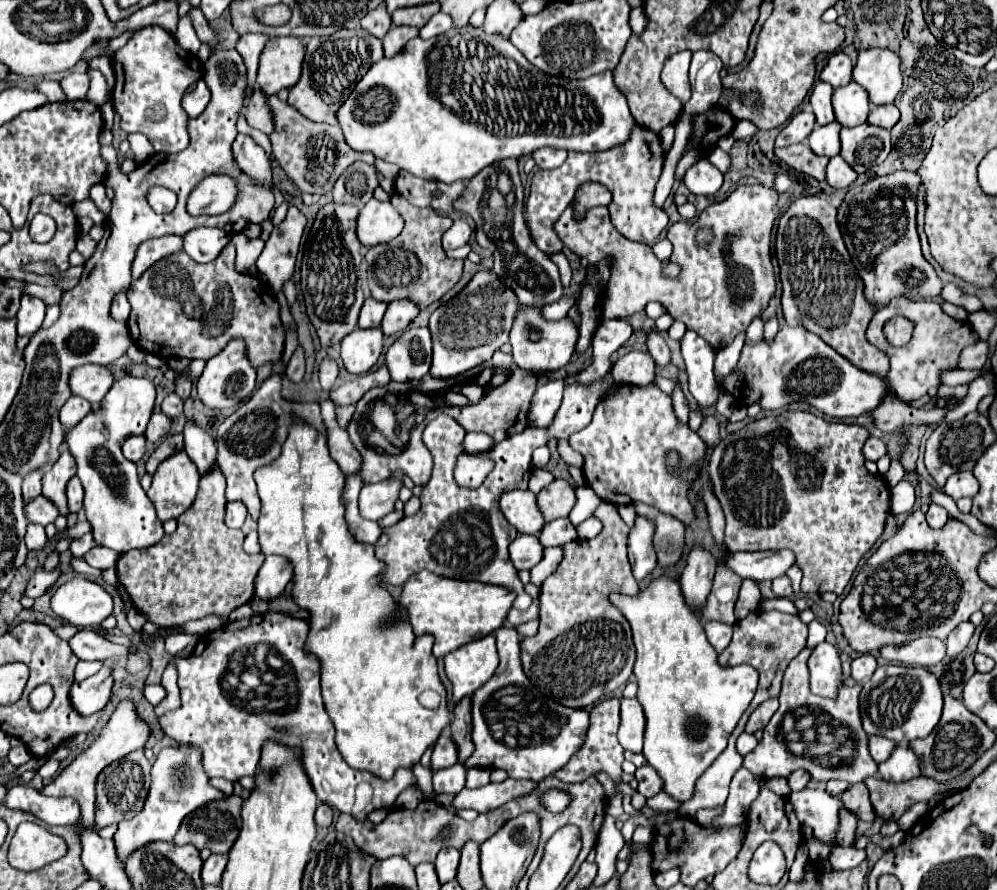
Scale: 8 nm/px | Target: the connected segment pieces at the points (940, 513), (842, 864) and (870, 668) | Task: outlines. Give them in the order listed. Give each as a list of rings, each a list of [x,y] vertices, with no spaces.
[[[932,502],[930,508],[928,508],[928,512],[926,512],[926,520],[928,520],[928,524],[932,528],[942,528],[946,524],[946,520],[948,520],[948,512],[942,506],[938,506],[938,504]]]
[[[835,845],[828,859],[835,870],[846,870],[855,868],[861,864],[866,857],[865,849],[860,850],[855,847]]]
[[[862,654],[856,660],[852,660],[852,672],[850,672],[850,676],[856,682],[864,682],[864,680],[868,680],[874,674],[876,666],[878,664],[876,664],[876,658],[872,654]]]

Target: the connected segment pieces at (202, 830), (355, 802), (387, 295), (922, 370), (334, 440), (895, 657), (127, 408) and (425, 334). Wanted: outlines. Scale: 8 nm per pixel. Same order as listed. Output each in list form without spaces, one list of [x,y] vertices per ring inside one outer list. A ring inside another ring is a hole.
[[[236,794],[224,796],[220,800],[212,800],[200,808],[196,808],[182,820],[180,830],[174,836],[174,842],[178,846],[194,844],[198,850],[210,848],[214,854],[228,854],[240,832],[240,808],[242,808],[242,798]]]
[[[266,612],[266,614],[256,614],[252,618],[228,622],[224,626],[220,626],[218,630],[200,636],[194,652],[176,664],[182,708],[176,712],[164,714],[160,718],[160,726],[168,738],[176,740],[176,744],[180,744],[180,746],[186,744],[190,748],[202,750],[202,768],[204,768],[206,776],[210,776],[210,778],[218,776],[218,778],[226,778],[230,782],[236,782],[242,776],[254,776],[258,760],[260,760],[260,748],[262,748],[264,740],[276,738],[276,740],[282,740],[286,744],[298,744],[304,750],[304,770],[308,772],[308,778],[312,780],[312,786],[316,790],[318,800],[326,802],[328,806],[332,806],[340,812],[352,814],[356,820],[366,820],[372,810],[392,806],[396,802],[398,794],[404,788],[414,786],[416,780],[414,780],[414,774],[408,770],[396,772],[396,776],[392,780],[376,780],[376,776],[372,776],[370,772],[356,772],[354,768],[350,768],[344,762],[344,758],[340,756],[336,742],[334,742],[334,724],[332,724],[330,716],[326,714],[324,702],[320,696],[318,658],[306,650],[308,630],[310,630],[310,626],[306,620],[292,618],[284,612]],[[258,644],[268,644],[276,652],[276,656],[280,656],[284,666],[270,680],[266,680],[266,694],[264,696],[258,696],[256,692],[250,692],[250,690],[244,696],[244,694],[232,690],[228,684],[222,684],[222,678],[226,674],[228,660],[236,652],[256,648]]]
[[[396,194],[392,196],[392,206],[404,218],[404,230],[392,242],[372,246],[366,252],[368,286],[376,300],[388,304],[396,298],[408,298],[424,310],[434,300],[442,298],[462,276],[462,260],[452,260],[442,250],[442,234],[452,226],[452,220],[432,208],[412,208],[412,204],[400,200]]]
[[[894,298],[888,306],[876,312],[868,324],[866,338],[886,350],[890,356],[890,370],[886,376],[866,372],[840,356],[816,334],[806,328],[780,328],[772,344],[760,342],[756,346],[744,346],[736,370],[722,380],[722,388],[734,396],[738,404],[758,402],[762,410],[776,410],[792,402],[808,402],[832,418],[856,418],[876,410],[886,396],[894,396],[902,402],[912,402],[930,388],[940,386],[940,376],[950,370],[958,370],[960,354],[966,346],[974,346],[980,338],[968,322],[948,316],[940,302]],[[894,316],[904,316],[914,322],[912,340],[902,348],[888,346],[882,326]]]
[[[320,402],[322,408],[322,420],[328,428],[328,446],[330,446],[330,456],[338,462],[338,466],[346,472],[358,472],[362,464],[360,452],[352,446],[348,432],[338,426],[336,414],[334,414],[334,404],[332,402]]]
[[[916,638],[902,646],[884,646],[880,656],[890,662],[900,662],[906,666],[934,666],[946,656],[946,644],[938,638]]]
[[[124,376],[114,382],[100,402],[98,412],[82,418],[66,436],[66,444],[76,458],[78,478],[84,486],[86,520],[92,526],[92,536],[98,546],[106,546],[118,554],[150,548],[164,536],[162,522],[152,500],[140,486],[136,464],[122,456],[122,442],[132,434],[144,434],[152,416],[156,400],[156,386],[148,378]]]
[[[428,328],[406,330],[386,352],[386,366],[394,382],[420,380],[430,370],[432,340]]]

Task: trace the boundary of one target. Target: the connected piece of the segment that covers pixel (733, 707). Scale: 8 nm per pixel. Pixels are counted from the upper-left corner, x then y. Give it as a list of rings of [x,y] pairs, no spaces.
[[[668,576],[652,580],[650,586],[646,590],[640,590],[640,594],[636,596],[612,594],[612,600],[612,604],[616,604],[624,612],[632,626],[634,646],[638,654],[634,664],[634,676],[638,680],[638,702],[642,704],[646,716],[644,758],[662,778],[662,792],[666,792],[678,802],[686,802],[694,796],[696,780],[722,754],[728,744],[728,736],[736,728],[748,704],[752,702],[758,686],[758,672],[752,666],[718,666],[718,654],[708,644],[700,618],[692,616],[692,610],[684,604],[678,582]]]

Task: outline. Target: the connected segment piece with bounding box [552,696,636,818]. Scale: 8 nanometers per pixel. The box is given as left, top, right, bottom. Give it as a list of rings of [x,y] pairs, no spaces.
[[[608,696],[604,700],[600,700],[592,710],[590,710],[590,726],[584,738],[584,744],[578,748],[578,752],[570,758],[568,764],[564,764],[560,770],[556,770],[552,776],[568,782],[568,784],[576,784],[576,782],[584,782],[590,776],[596,776],[598,772],[606,772],[614,784],[618,794],[608,800],[606,813],[617,818],[623,813],[622,798],[624,796],[632,796],[634,791],[626,782],[622,782],[622,762],[624,762],[624,750],[616,740],[616,730],[620,724],[620,700],[616,696]]]

